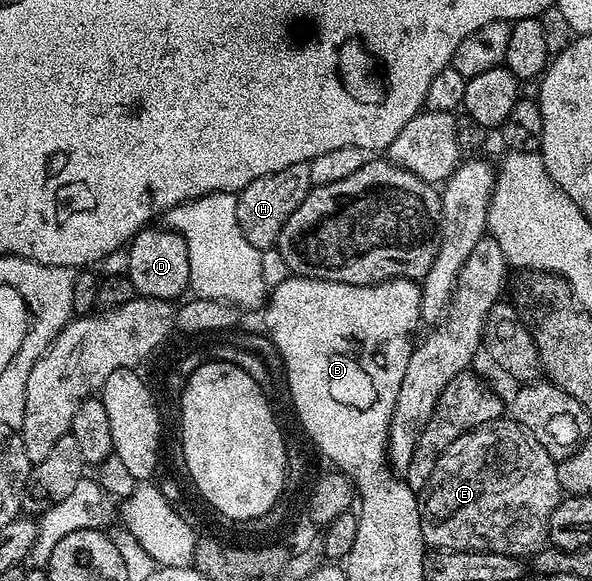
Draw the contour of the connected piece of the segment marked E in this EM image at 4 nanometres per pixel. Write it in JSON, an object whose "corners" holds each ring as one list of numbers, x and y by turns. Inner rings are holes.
{"corners":[[501,417,486,425,478,425,473,431,462,433,458,441,454,441,440,456,434,465,434,473,430,473,430,481,425,485,420,499,420,524,422,537,429,548,446,550,492,551,494,553,531,557,545,546,548,539,548,522,554,509,560,504,562,490,558,481,557,460,522,425,518,425,511,417]]}

